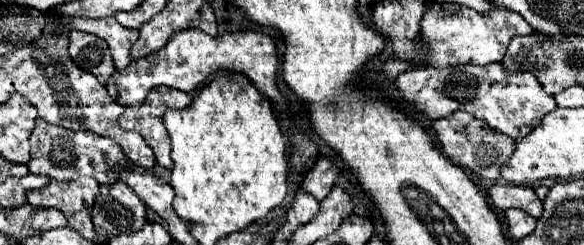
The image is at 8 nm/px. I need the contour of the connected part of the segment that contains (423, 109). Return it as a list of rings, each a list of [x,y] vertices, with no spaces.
[[[503,63],[491,65],[459,65],[459,67],[421,67],[401,73],[395,79],[395,87],[407,107],[413,107],[417,113],[427,119],[447,117],[457,109],[463,109],[477,119],[485,121],[491,129],[519,139],[533,131],[541,119],[557,109],[557,103],[551,95],[543,91],[543,85],[529,71],[507,71]]]

